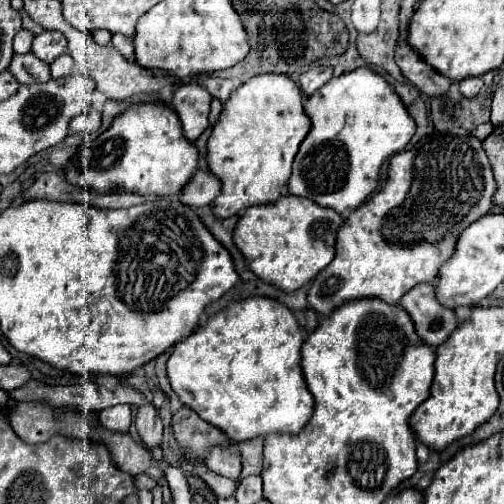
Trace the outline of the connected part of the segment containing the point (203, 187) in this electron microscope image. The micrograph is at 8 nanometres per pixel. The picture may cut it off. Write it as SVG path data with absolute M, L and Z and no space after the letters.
M198 170L190 182L186 184L186 188L180 194L180 200L188 206L206 206L212 204L214 198L220 194L220 182L218 178L214 178L214 174L210 174L210 170Z

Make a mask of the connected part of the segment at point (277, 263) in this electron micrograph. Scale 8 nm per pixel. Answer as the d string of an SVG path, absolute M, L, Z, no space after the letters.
M288 194L272 204L250 206L234 228L234 242L256 276L286 292L294 292L334 260L334 240L342 224L344 218L336 210Z

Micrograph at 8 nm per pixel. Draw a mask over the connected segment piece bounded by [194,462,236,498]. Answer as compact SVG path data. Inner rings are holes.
M194 464L194 472L214 490L216 496L222 496L222 498L232 498L236 494L236 484L230 480L230 478L222 478L210 470L206 470L206 466L202 464Z

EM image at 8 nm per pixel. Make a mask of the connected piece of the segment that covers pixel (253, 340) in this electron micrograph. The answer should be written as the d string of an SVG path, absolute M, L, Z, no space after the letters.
M250 296L228 304L224 310L210 316L194 334L178 342L168 358L168 378L184 406L196 410L206 422L224 430L234 442L268 436L272 432L296 434L306 426L314 412L314 396L306 386L300 366L302 342L300 324L288 306L272 298Z

